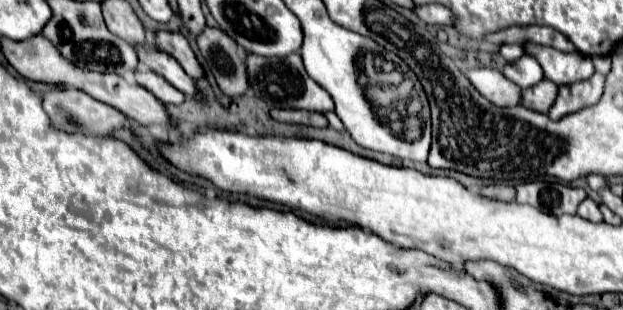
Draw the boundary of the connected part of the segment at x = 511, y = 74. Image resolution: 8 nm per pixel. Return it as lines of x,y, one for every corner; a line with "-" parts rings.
524,55
512,63
506,63
502,69
504,77
512,79
518,87
534,87
540,79
544,79
542,69
538,67
536,59
532,59
530,55

